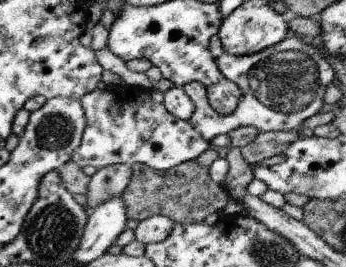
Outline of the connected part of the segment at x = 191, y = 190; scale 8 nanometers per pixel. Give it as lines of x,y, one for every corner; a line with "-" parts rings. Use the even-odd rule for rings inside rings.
195,159
177,164
163,172
151,170
145,164
131,165
129,182
122,192
125,216
131,220
143,220
151,215
163,215
177,224
201,223
207,214
221,213
229,201
222,185
215,184
207,174
208,168
199,166

